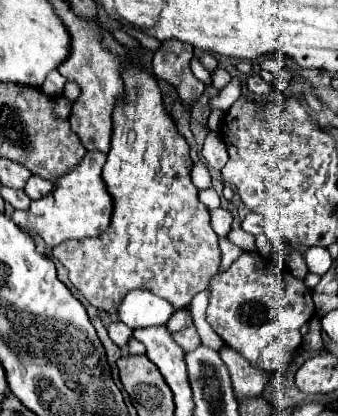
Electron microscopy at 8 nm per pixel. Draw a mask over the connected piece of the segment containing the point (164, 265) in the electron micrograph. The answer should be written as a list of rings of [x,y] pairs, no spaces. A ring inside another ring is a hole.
[[[132,60],[130,66],[126,66],[122,70],[122,80],[124,80],[124,86],[126,86],[126,94],[124,98],[116,104],[114,108],[114,132],[112,132],[112,148],[108,152],[108,160],[104,164],[104,170],[102,170],[102,180],[106,184],[106,190],[114,202],[114,216],[110,220],[110,226],[96,238],[86,238],[86,240],[68,240],[68,242],[62,242],[58,244],[52,254],[70,270],[70,282],[84,294],[84,298],[98,310],[106,310],[108,314],[116,314],[118,310],[118,302],[130,292],[130,290],[136,290],[136,288],[144,288],[144,290],[150,290],[154,292],[156,296],[160,298],[166,298],[172,306],[176,308],[184,308],[190,304],[190,300],[194,298],[196,292],[204,290],[210,282],[210,278],[218,272],[218,266],[220,266],[220,246],[218,246],[218,236],[214,234],[214,230],[210,228],[210,214],[208,214],[208,208],[198,200],[198,190],[196,186],[192,184],[190,180],[190,166],[192,166],[192,160],[188,156],[188,144],[186,140],[178,134],[172,118],[168,116],[168,112],[164,110],[162,106],[162,96],[160,96],[160,88],[158,88],[158,82],[156,78],[152,78],[136,60]]]

